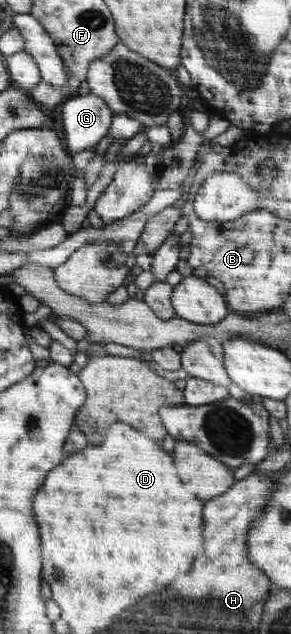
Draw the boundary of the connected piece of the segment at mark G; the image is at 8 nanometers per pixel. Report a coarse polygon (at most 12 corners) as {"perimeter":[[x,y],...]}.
{"perimeter":[[67,96],[56,119],[74,156],[97,146],[114,115],[100,96]]}

